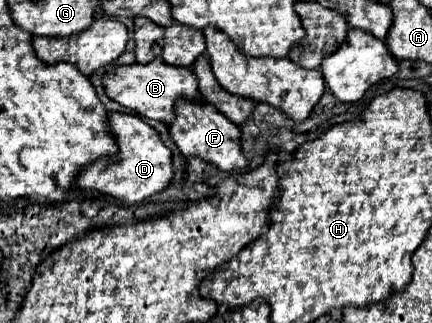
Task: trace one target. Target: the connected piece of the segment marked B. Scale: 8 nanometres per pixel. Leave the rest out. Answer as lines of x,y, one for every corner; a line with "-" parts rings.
152,60
148,64
130,64
130,66
114,66
106,72
102,78
106,94
122,104
124,108
152,120
160,120
164,124
170,124
174,120
174,104
178,98
196,102
200,98
198,92
198,80
190,68
170,66
162,60

